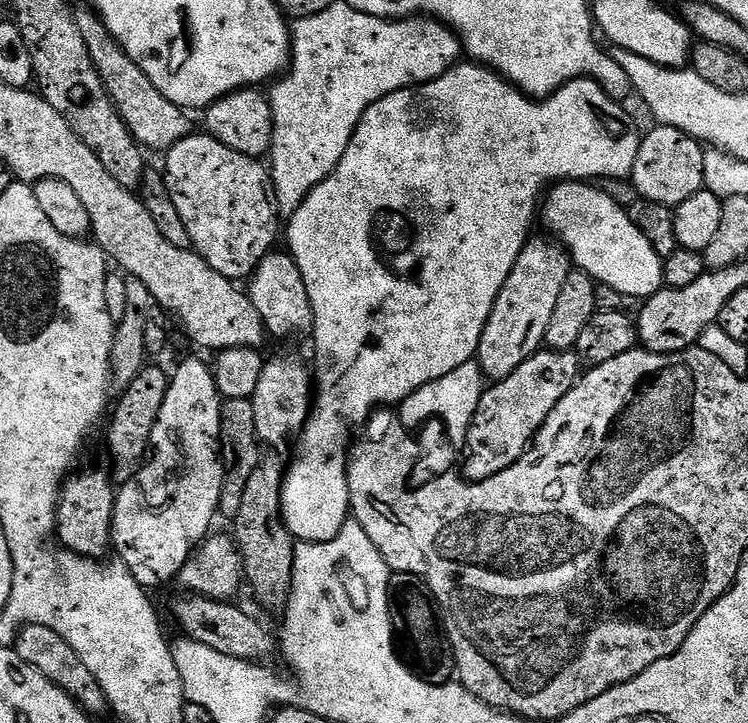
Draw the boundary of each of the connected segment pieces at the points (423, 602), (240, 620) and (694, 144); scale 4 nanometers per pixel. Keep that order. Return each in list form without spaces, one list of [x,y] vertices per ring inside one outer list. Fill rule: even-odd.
[[[392,572],[388,577],[388,606],[392,614],[392,631],[404,663],[427,684],[449,683],[456,671],[456,659],[428,583],[414,574]]]
[[[184,594],[181,597],[172,608],[172,616],[187,639],[202,642],[202,646],[210,646],[210,650],[218,650],[218,654],[230,654],[230,658],[253,662],[267,661],[267,656],[277,651],[278,644],[273,633],[271,636],[250,613],[235,608],[235,603],[211,600],[208,596],[195,594]]]
[[[656,124],[649,132],[643,133],[638,158],[632,160],[630,183],[636,187],[639,199],[675,209],[677,204],[686,202],[690,194],[698,194],[704,188],[705,155],[700,141],[693,136],[687,136],[682,130],[674,130],[674,126]]]

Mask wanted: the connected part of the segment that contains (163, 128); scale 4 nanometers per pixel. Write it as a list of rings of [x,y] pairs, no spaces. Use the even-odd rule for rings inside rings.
[[[87,11],[76,12],[78,30],[82,30],[82,38],[86,38],[86,50],[90,50],[90,58],[94,62],[118,114],[141,149],[153,148],[154,151],[160,152],[159,154],[164,154],[178,142],[193,135],[192,120],[188,117],[191,115],[174,102],[167,100],[156,89],[154,82],[150,82],[150,78],[146,78],[146,74],[142,74],[139,66],[126,55],[124,48],[110,34],[110,30],[106,30],[106,26],[95,11]]]

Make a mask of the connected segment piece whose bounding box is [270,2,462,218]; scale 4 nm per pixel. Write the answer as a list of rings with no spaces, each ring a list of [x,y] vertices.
[[[333,2],[322,14],[314,14],[310,18],[302,18],[295,21],[290,28],[292,34],[292,58],[286,71],[271,85],[270,99],[272,101],[272,113],[274,114],[274,142],[270,153],[270,171],[272,173],[272,185],[276,191],[276,206],[285,217],[291,218],[302,206],[302,202],[322,183],[322,181],[342,162],[342,154],[350,146],[350,138],[366,110],[374,106],[382,98],[394,94],[403,88],[410,88],[418,84],[425,84],[436,80],[442,74],[446,74],[449,68],[456,67],[462,56],[460,37],[446,24],[431,18],[401,18],[398,20],[383,20],[377,16],[371,16],[365,12],[359,12],[350,7],[346,2]]]

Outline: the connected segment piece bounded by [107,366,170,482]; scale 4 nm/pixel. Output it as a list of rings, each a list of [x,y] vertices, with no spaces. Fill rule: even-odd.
[[[145,366],[138,374],[138,378],[134,378],[134,382],[130,382],[130,386],[123,389],[117,406],[115,403],[107,424],[109,423],[108,452],[112,455],[113,464],[110,472],[117,481],[123,482],[134,478],[134,474],[138,474],[138,470],[146,462],[152,443],[154,422],[158,422],[158,410],[162,410],[162,402],[166,402],[169,379],[167,371],[164,373],[160,368]]]

